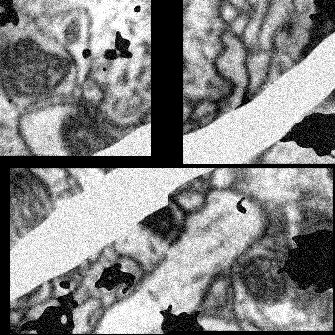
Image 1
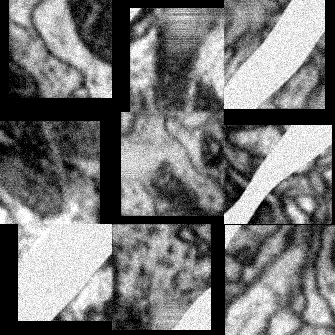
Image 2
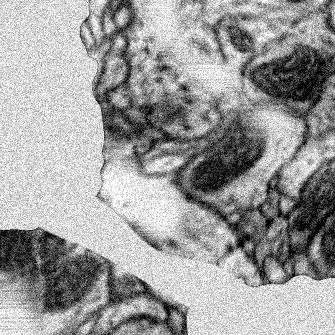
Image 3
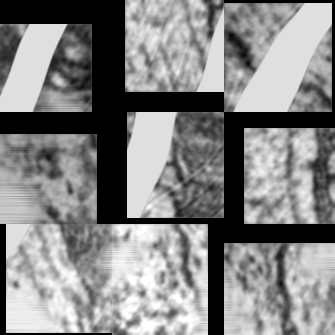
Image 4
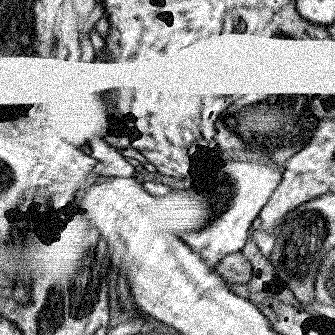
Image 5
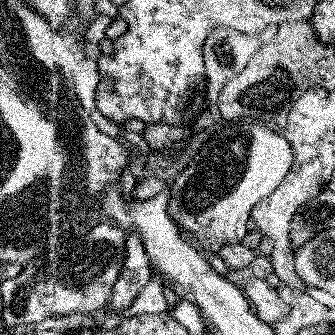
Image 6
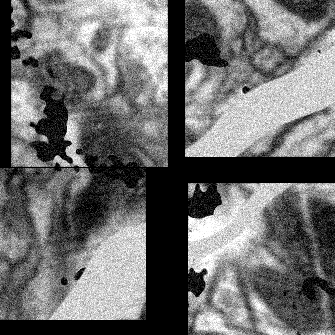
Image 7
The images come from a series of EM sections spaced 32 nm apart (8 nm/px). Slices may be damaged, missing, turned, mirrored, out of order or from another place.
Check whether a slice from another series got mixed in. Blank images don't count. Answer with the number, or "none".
4

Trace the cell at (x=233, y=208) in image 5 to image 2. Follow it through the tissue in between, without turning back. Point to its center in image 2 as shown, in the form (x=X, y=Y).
(x=81, y=24)

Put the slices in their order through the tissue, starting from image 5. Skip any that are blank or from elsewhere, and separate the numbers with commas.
5, 1, 3, 7, 6, 2

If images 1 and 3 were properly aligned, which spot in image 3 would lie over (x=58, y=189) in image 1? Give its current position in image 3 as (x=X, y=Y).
(x=288, y=185)

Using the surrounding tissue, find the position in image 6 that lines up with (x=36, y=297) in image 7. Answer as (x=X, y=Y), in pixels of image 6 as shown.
(x=101, y=153)

